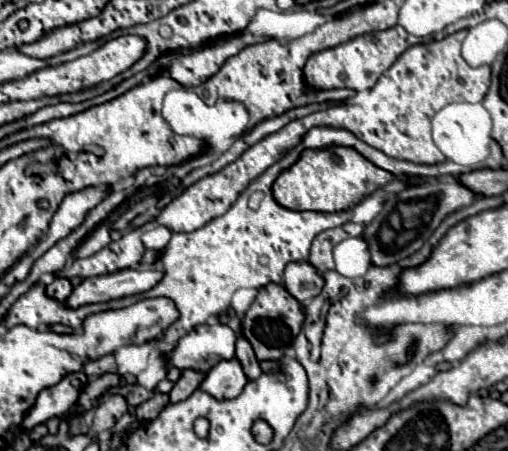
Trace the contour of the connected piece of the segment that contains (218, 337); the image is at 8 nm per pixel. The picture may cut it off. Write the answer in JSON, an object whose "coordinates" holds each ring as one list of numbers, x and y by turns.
{"coordinates":[[201,324,183,336,169,352,169,366,177,366,181,370,209,372,221,360,235,358,235,342,237,334,225,324]]}

